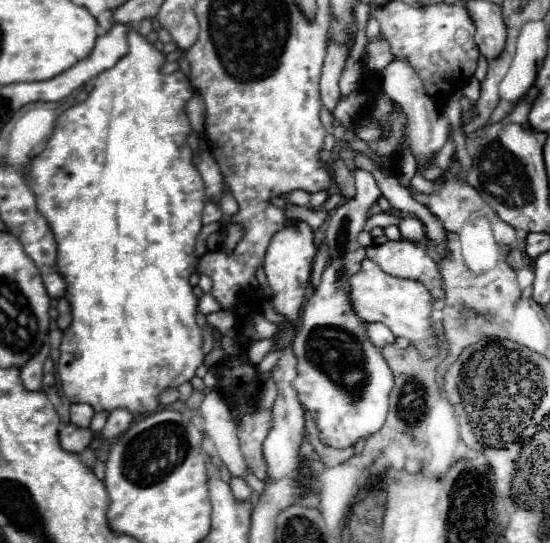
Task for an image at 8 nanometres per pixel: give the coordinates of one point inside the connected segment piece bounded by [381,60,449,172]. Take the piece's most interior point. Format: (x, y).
(428, 128)

